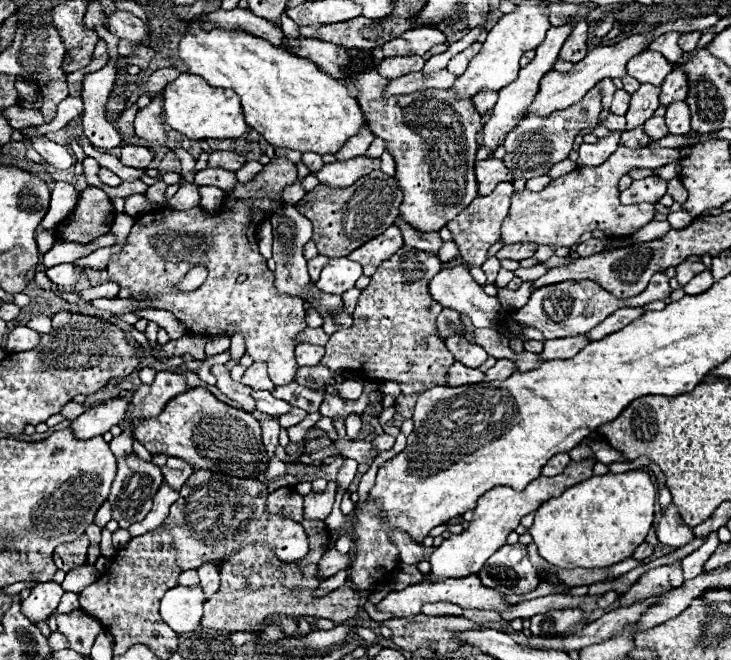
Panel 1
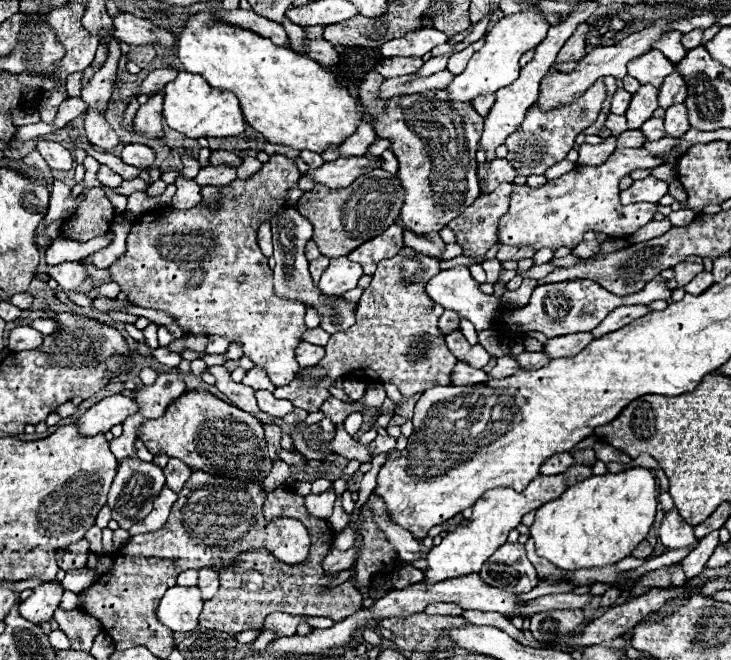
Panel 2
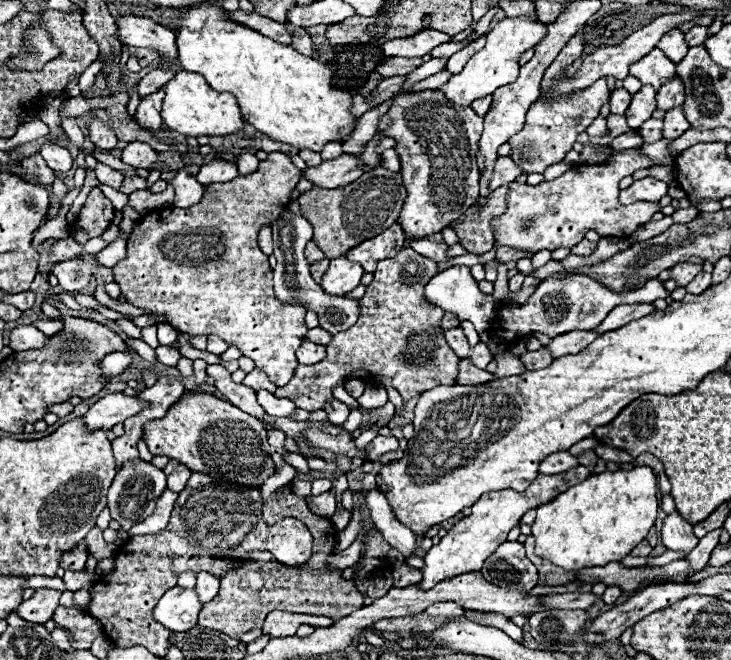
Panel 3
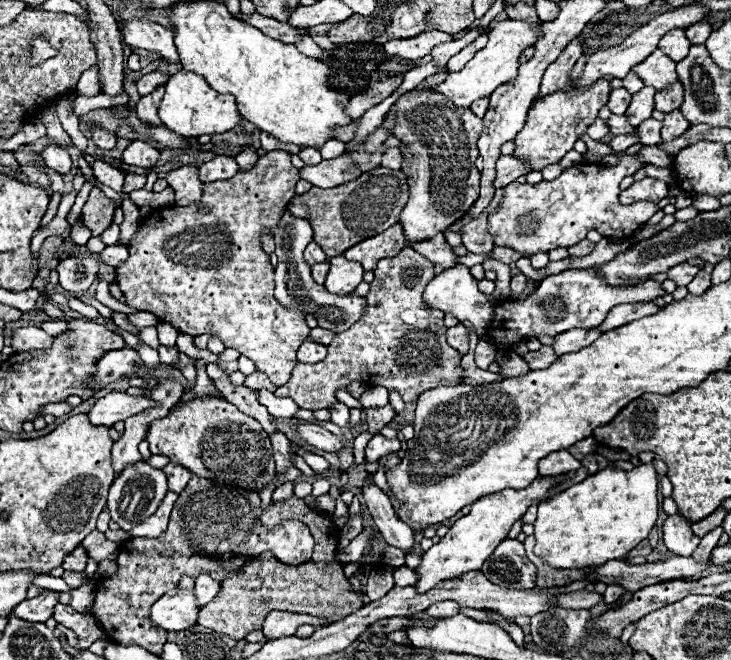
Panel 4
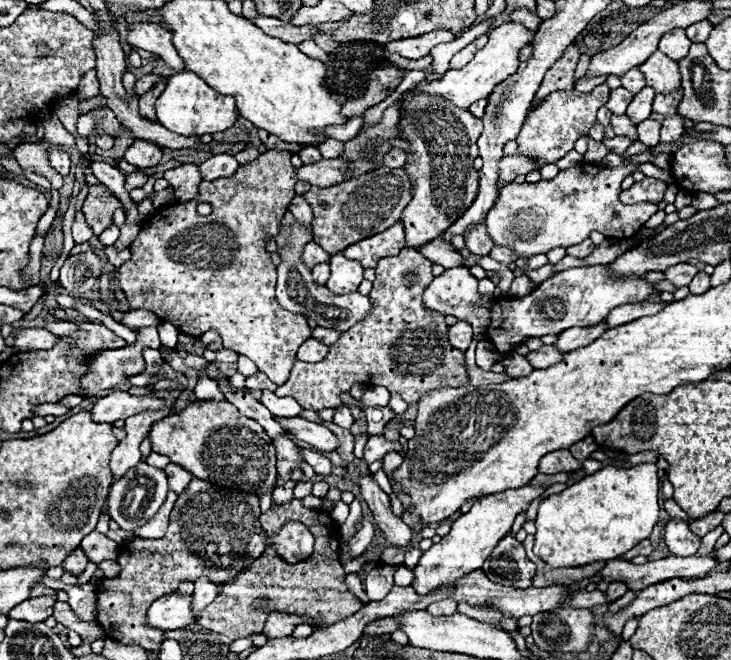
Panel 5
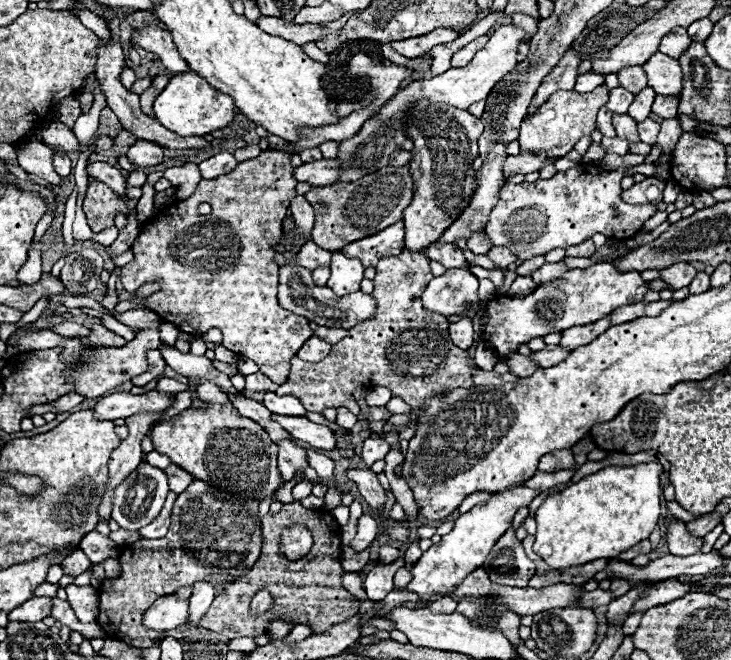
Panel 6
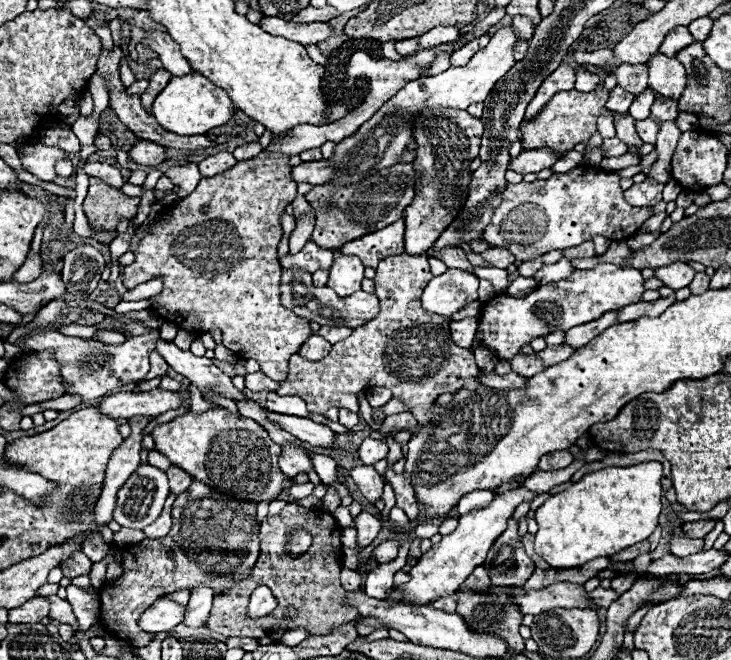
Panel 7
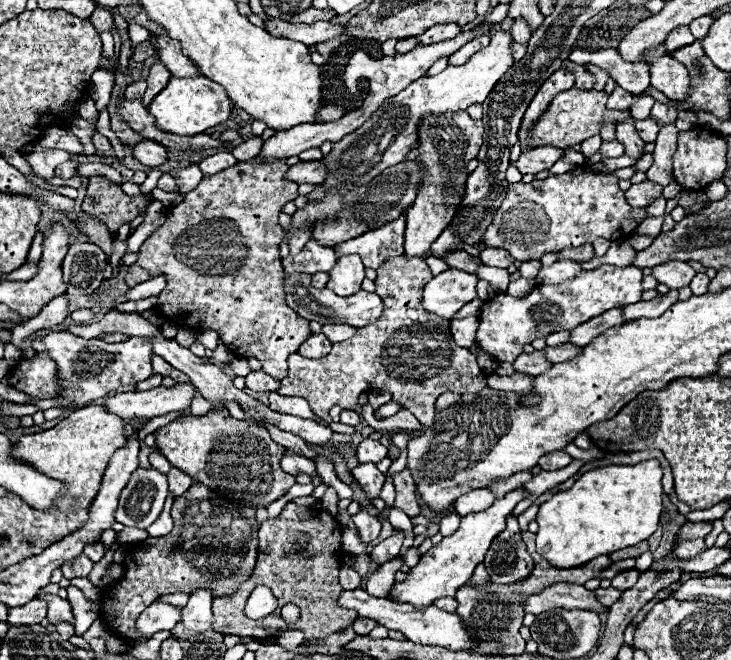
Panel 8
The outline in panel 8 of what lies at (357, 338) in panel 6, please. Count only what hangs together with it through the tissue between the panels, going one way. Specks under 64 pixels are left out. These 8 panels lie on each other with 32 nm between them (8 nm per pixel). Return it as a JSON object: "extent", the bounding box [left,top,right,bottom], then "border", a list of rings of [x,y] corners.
{"extent":[278,254,486,426],"border":[[[402,254],[400,258],[384,262],[376,272],[376,294],[384,302],[382,316],[358,328],[352,338],[334,344],[332,352],[320,360],[290,354],[288,376],[280,382],[278,394],[308,400],[312,412],[328,422],[328,410],[332,406],[356,410],[362,392],[384,388],[392,392],[394,400],[408,408],[422,426],[432,426],[436,398],[444,392],[480,392],[486,388],[484,372],[468,348],[454,344],[448,326],[450,320],[436,318],[436,314],[428,314],[422,308],[420,294],[432,278],[424,258],[408,258]]]}

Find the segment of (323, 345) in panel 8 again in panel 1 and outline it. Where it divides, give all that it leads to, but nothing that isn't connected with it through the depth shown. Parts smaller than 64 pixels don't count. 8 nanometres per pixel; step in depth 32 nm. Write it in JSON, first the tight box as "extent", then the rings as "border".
{"extent":[296,344,324,366],"border":[[[298,344],[296,346],[298,366],[316,366],[322,356],[324,356],[324,346],[314,346],[314,344]]]}

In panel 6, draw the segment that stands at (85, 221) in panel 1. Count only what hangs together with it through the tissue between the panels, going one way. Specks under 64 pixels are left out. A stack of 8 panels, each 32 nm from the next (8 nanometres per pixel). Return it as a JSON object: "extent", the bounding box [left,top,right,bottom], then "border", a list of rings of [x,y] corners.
{"extent":[82,182,138,234],"border":[[[90,182],[82,208],[84,208],[84,214],[88,218],[90,228],[98,234],[98,232],[114,226],[116,212],[128,214],[130,208],[136,208],[136,202],[138,200],[124,202],[106,184],[102,184],[102,182]]]}

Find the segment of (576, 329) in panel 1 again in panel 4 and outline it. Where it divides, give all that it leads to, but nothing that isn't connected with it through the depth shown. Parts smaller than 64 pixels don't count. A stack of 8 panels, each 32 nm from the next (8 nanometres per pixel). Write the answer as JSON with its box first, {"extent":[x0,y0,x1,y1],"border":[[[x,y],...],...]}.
{"extent":[488,268,666,350],"border":[[[594,268],[590,270],[564,270],[560,274],[544,278],[538,288],[524,300],[524,302],[500,302],[494,310],[494,320],[488,328],[488,336],[504,350],[510,350],[524,338],[530,336],[556,336],[564,330],[572,328],[592,328],[600,326],[606,318],[608,310],[618,304],[632,304],[632,302],[652,302],[654,298],[662,298],[666,292],[662,290],[660,282],[646,280],[638,286],[620,286],[612,288],[600,278]]]}

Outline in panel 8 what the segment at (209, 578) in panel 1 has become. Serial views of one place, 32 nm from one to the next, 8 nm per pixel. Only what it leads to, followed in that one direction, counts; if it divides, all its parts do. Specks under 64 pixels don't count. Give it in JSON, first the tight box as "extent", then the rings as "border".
{"extent":[182,590,212,632],"border":[[[194,590],[188,604],[182,608],[182,622],[186,628],[202,632],[212,630],[212,592]]]}

